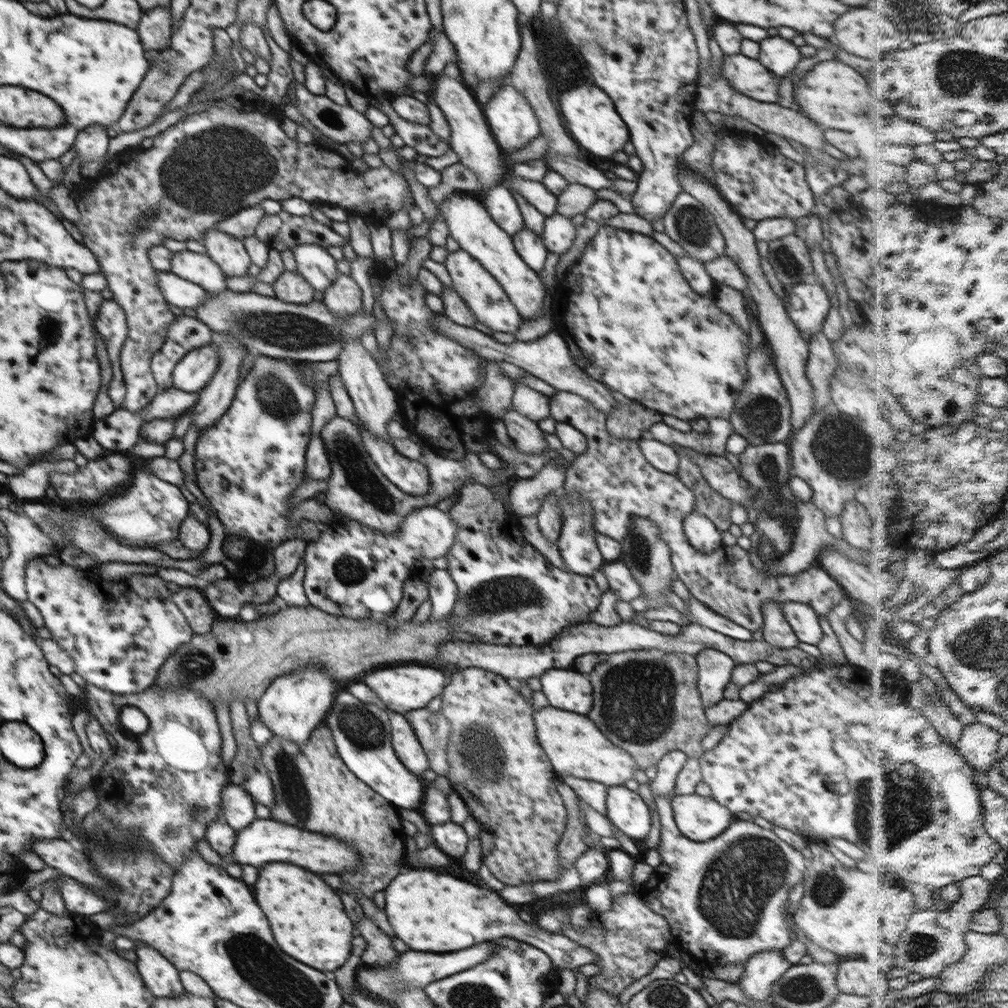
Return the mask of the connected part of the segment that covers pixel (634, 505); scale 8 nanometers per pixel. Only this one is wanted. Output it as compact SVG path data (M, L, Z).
M573 392L549 394L550 417L557 422L570 422L587 438L588 446L565 470L562 486L570 495L582 495L593 506L592 528L613 540L624 541L634 519L648 519L656 524L660 539L668 545L673 572L686 585L688 592L706 607L728 620L755 631L763 626L762 606L766 602L800 602L810 605L818 616L827 616L844 597L838 581L824 569L810 567L794 575L767 576L758 573L746 558L732 558L724 546L712 553L695 550L686 538L682 523L695 510L695 494L676 474L668 474L652 466L643 455L640 443L614 438L605 425L607 413L594 408L585 398Z

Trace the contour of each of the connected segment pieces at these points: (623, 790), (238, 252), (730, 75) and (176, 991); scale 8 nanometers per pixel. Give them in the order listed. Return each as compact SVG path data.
M625 786L608 787L606 805L609 821L626 836L638 841L648 836L651 811L638 793Z
M212 228L207 231L202 243L206 247L207 255L221 267L227 277L248 274L251 258L242 239Z
M744 54L724 55L723 58L722 77L734 91L757 102L779 104L782 79L774 77L757 59L748 58Z
M139 941L134 954L140 976L154 997L174 999L185 991L179 970L156 949Z

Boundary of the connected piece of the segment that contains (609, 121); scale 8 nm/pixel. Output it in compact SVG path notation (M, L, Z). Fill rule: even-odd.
M582 84L576 86L560 96L560 110L568 124L572 138L582 148L582 151L593 153L600 158L612 158L615 152L620 152L625 147L629 137L627 125L616 113L612 100L596 84Z

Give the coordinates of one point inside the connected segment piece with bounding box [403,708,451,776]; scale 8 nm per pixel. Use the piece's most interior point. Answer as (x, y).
(433, 730)

